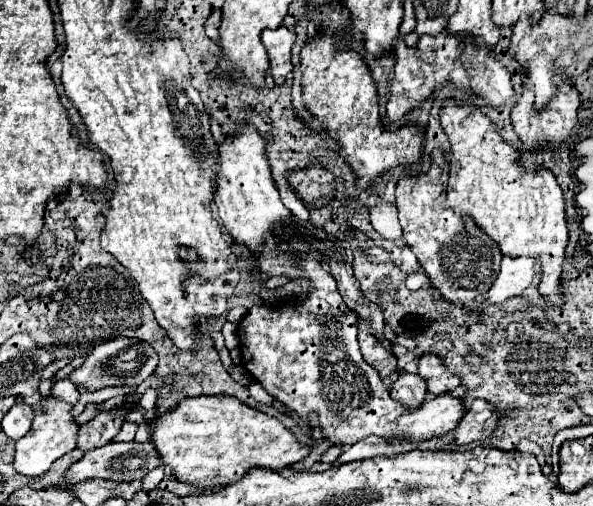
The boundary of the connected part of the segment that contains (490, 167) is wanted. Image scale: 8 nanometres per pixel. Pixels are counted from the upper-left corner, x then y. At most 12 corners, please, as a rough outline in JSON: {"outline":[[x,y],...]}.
{"outline":[[445,99],[449,207],[541,259],[559,305],[563,191],[475,105]]}

